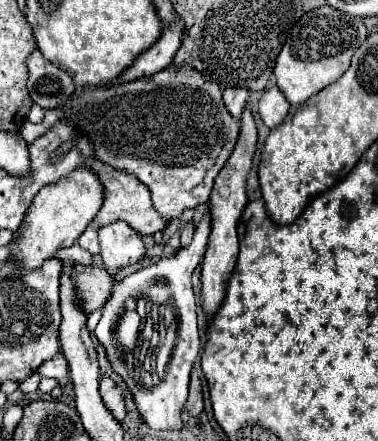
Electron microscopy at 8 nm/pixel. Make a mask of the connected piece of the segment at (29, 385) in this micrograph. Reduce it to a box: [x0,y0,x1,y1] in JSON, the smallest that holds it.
[19,373,41,395]

